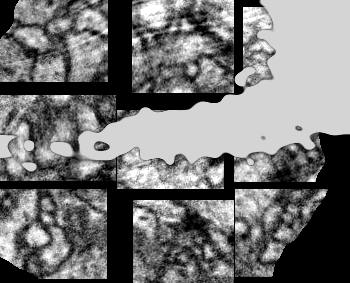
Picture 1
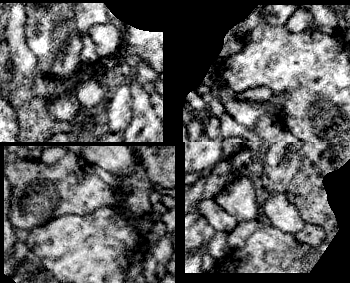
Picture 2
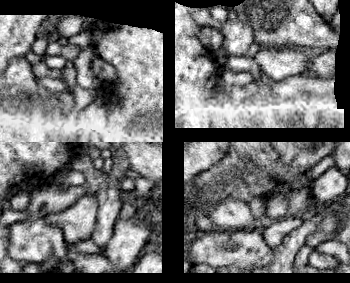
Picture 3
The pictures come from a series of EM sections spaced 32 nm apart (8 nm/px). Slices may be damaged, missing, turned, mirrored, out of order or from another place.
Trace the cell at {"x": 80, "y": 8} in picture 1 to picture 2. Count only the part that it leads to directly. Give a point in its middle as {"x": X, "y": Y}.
{"x": 217, "y": 216}

